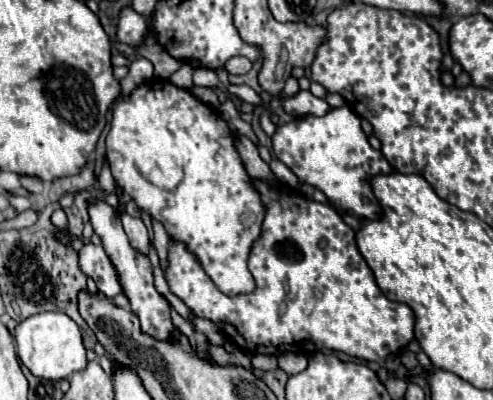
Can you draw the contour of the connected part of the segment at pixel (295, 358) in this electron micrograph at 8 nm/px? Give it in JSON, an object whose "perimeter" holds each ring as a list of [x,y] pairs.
{"perimeter":[[[288,352],[288,354],[280,354],[280,356],[278,356],[278,366],[280,366],[288,376],[294,376],[294,374],[304,372],[304,370],[308,368],[308,360],[306,360],[306,356],[302,356],[302,354],[292,354],[292,352]]]}

